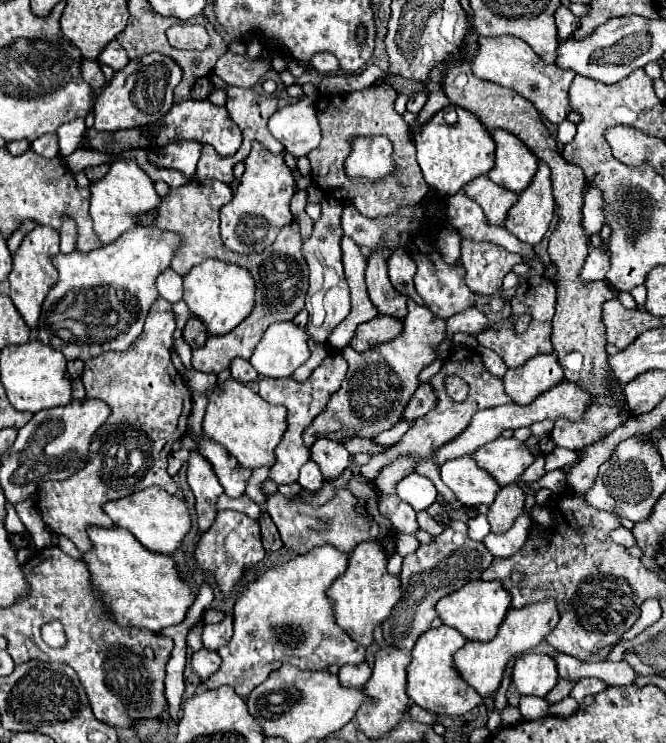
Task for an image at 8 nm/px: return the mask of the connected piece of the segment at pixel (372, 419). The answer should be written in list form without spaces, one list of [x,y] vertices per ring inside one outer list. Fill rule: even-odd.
[[[408,300],[408,314],[404,318],[402,336],[378,344],[368,352],[354,352],[354,348],[344,348],[344,360],[348,362],[348,374],[336,394],[332,394],[328,406],[314,418],[314,422],[304,430],[306,448],[314,440],[326,436],[330,440],[342,442],[346,436],[376,438],[380,432],[390,430],[400,422],[402,408],[410,402],[418,388],[418,374],[430,366],[436,358],[436,346],[446,340],[446,320],[434,316],[426,306],[418,306],[414,300]],[[384,362],[388,368],[364,368],[366,364]]]

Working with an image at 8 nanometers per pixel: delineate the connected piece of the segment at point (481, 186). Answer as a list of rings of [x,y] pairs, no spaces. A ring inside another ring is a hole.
[[[478,176],[464,186],[466,196],[470,196],[478,206],[484,208],[484,214],[490,224],[502,224],[508,216],[508,210],[516,204],[516,194],[494,184],[488,176]]]

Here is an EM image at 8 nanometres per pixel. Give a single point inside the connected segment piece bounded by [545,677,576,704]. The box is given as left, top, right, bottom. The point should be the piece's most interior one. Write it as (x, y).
(563, 688)

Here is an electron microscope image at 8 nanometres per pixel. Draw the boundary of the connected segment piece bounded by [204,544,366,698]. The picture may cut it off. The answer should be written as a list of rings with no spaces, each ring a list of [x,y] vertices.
[[[332,544],[318,546],[306,554],[298,554],[292,560],[278,564],[274,568],[268,568],[260,578],[246,584],[244,590],[238,594],[236,604],[232,608],[232,620],[234,620],[234,636],[230,644],[222,646],[218,654],[222,656],[220,670],[208,678],[204,684],[208,688],[218,686],[232,686],[238,696],[246,698],[258,684],[262,684],[274,670],[278,670],[282,664],[296,666],[300,670],[328,670],[338,672],[344,664],[360,664],[364,662],[364,648],[350,640],[342,628],[338,628],[332,612],[332,600],[326,596],[332,582],[346,570],[348,566],[348,554],[340,552]]]

